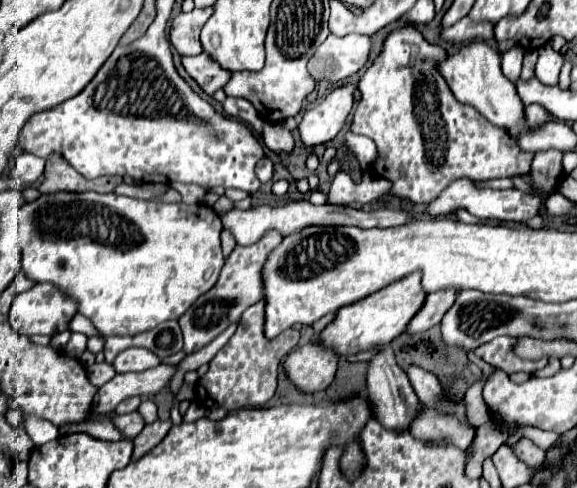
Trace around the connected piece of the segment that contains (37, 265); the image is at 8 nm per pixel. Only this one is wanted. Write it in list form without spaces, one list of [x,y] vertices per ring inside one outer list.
[[[57,191],[21,205],[17,219],[25,275],[35,283],[55,283],[67,297],[77,301],[79,313],[105,337],[137,335],[163,321],[179,319],[199,295],[217,283],[221,271],[219,235],[223,227],[219,215],[205,203],[185,207],[115,193]]]

